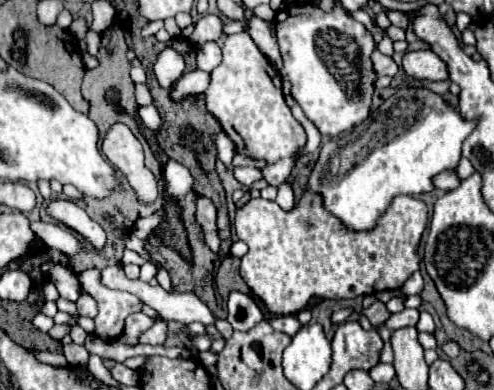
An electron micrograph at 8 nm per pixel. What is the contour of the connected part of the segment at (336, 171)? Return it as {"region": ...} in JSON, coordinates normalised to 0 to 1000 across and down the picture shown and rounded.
{"region":[[[808,226],[783,251],[751,297],[743,297],[706,344],[686,359],[658,359],[650,400],[626,446],[621,477],[634,492],[654,497],[658,533],[690,559],[711,590],[751,590],[763,559],[779,544],[804,497],[852,497],[877,487],[872,456],[905,431],[925,431],[933,405],[933,369],[957,338],[962,313],[941,308],[921,287],[889,241],[860,226]]]}

